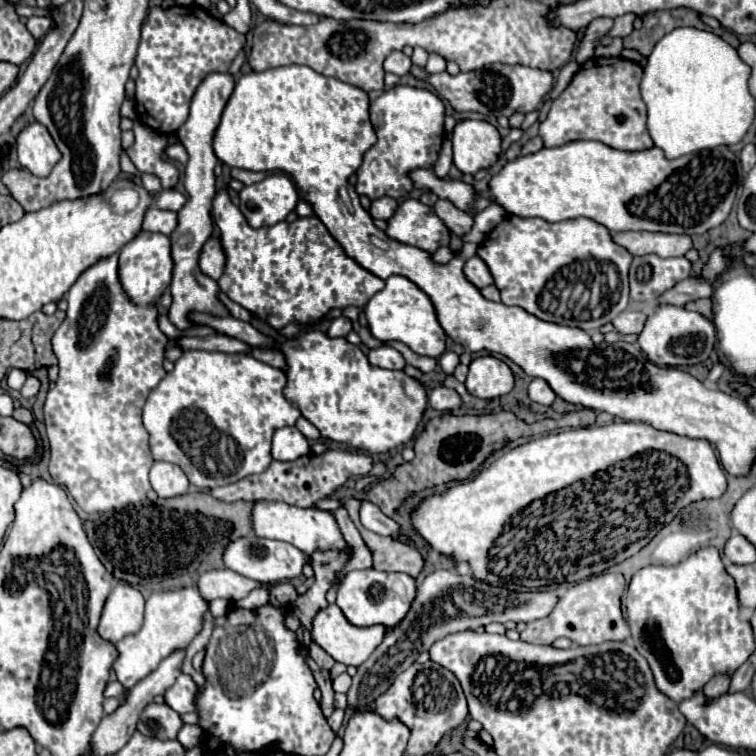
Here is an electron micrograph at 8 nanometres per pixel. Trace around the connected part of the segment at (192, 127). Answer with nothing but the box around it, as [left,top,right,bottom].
[169,73,233,329]

